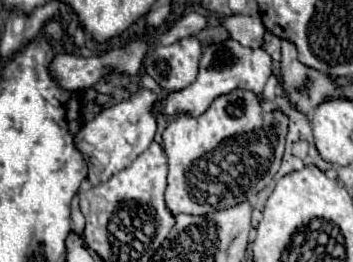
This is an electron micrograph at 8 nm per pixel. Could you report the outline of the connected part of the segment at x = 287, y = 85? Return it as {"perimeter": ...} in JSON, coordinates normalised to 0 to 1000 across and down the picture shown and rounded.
{"perimeter":[[[813,149],[796,156],[796,317],[836,408],[858,431],[892,416],[915,378],[949,363],[949,324],[926,279],[864,256],[841,233],[841,187]]]}

